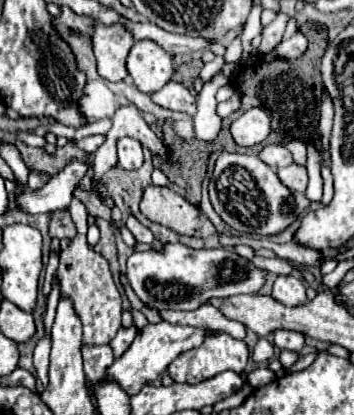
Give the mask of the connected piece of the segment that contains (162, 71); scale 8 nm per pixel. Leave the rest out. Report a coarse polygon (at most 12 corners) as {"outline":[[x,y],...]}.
{"outline":[[135,42],[127,70],[141,92],[171,80],[173,56],[155,42]]}

